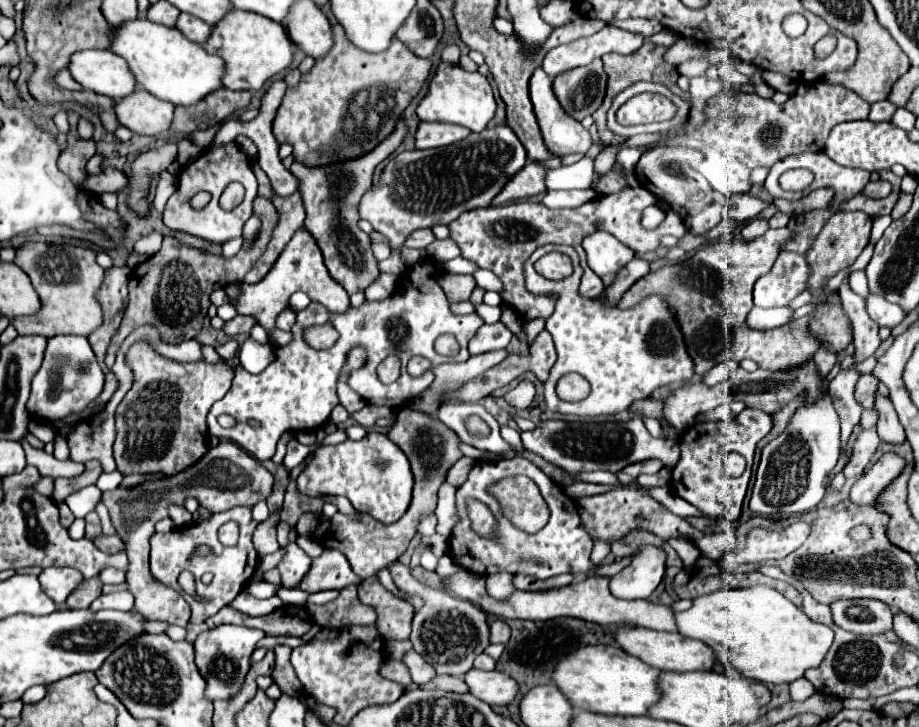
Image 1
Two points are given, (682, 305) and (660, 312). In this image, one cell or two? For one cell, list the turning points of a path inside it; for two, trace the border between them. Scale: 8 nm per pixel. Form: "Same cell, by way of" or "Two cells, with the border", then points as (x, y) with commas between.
Two cells, with the border (634, 307), (647, 295), (664, 295), (677, 316), (682, 329), (682, 335)

